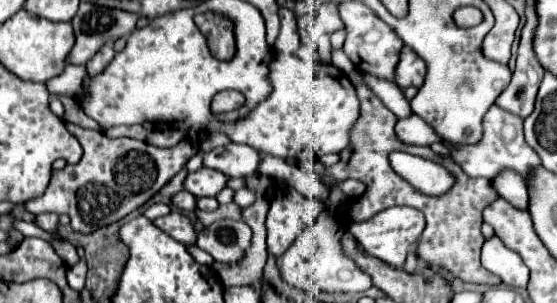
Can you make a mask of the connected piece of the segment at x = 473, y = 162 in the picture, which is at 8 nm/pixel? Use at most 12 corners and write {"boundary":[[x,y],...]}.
{"boundary":[[492,105],[484,139],[452,151],[470,177],[540,165],[522,119]]}

